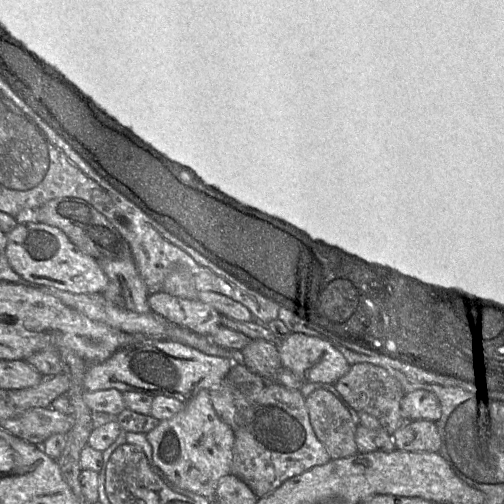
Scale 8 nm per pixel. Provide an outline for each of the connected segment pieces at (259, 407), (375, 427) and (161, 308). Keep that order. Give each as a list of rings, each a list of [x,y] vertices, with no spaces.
[[[278,383],[266,384],[243,414],[243,424],[234,434],[230,474],[241,479],[258,499],[271,494],[287,480],[331,460],[311,426],[306,399],[299,390]]]
[[[359,413],[355,441],[358,453],[391,451],[395,449],[392,437],[371,415]]]
[[[165,292],[149,294],[148,304],[155,314],[190,331],[211,338],[221,326],[221,315],[211,306],[169,295]]]

